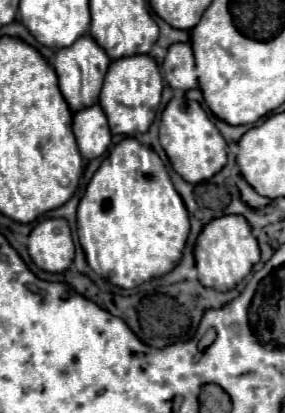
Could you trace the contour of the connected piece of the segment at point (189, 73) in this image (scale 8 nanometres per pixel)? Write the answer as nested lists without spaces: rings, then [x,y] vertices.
[[[177,42],[169,46],[163,62],[163,76],[173,90],[191,90],[197,86],[195,58],[189,42]]]

